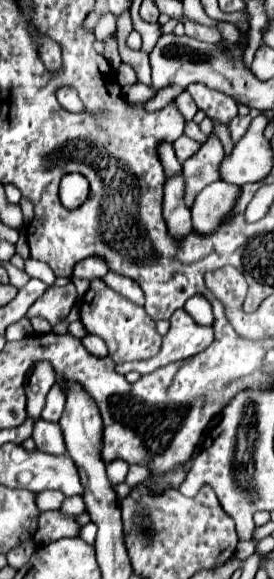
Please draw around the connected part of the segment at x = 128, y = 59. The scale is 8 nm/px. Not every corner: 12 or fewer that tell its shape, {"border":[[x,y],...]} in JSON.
{"border":[[119,42],[121,62],[137,72],[137,80],[151,86],[149,58],[145,52]]}

